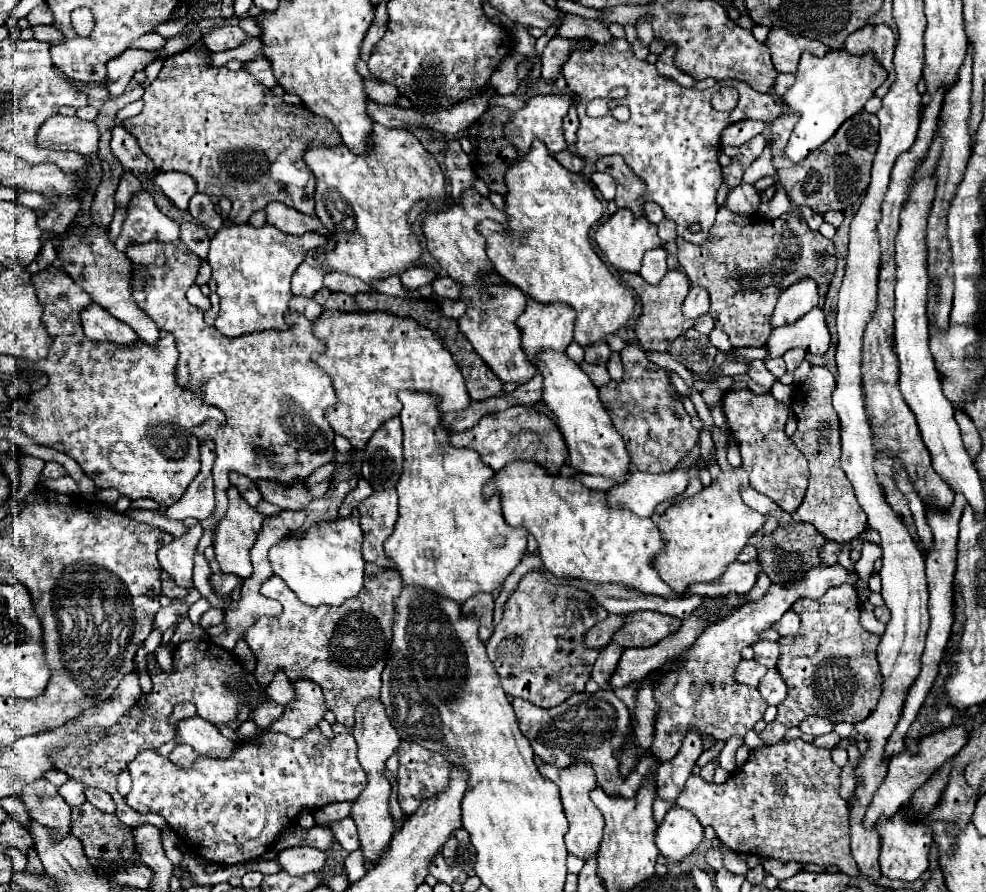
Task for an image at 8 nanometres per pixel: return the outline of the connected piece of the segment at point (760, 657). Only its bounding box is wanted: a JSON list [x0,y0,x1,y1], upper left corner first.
[754,640,778,668]

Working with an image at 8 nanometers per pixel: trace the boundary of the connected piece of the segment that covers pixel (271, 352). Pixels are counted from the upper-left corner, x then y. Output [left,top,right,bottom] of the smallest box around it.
[126,240,336,520]

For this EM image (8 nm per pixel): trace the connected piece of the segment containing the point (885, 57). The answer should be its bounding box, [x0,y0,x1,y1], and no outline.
[844,24,896,98]

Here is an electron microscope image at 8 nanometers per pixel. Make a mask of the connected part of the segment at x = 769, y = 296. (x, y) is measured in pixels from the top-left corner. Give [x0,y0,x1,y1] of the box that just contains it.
[676,206,836,348]

